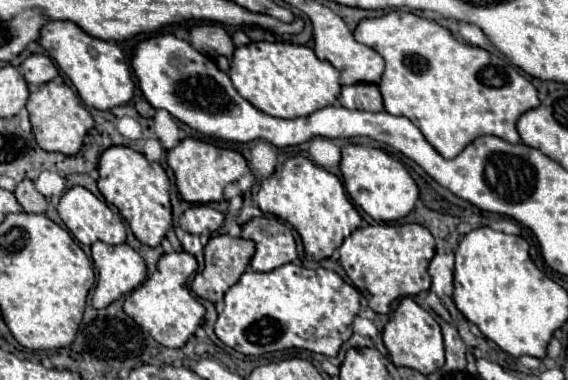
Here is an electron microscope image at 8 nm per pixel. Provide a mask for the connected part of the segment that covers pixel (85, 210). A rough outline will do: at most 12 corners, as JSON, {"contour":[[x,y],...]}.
{"contour":[[69,188],[57,212],[81,244],[123,244],[121,216],[87,188]]}

